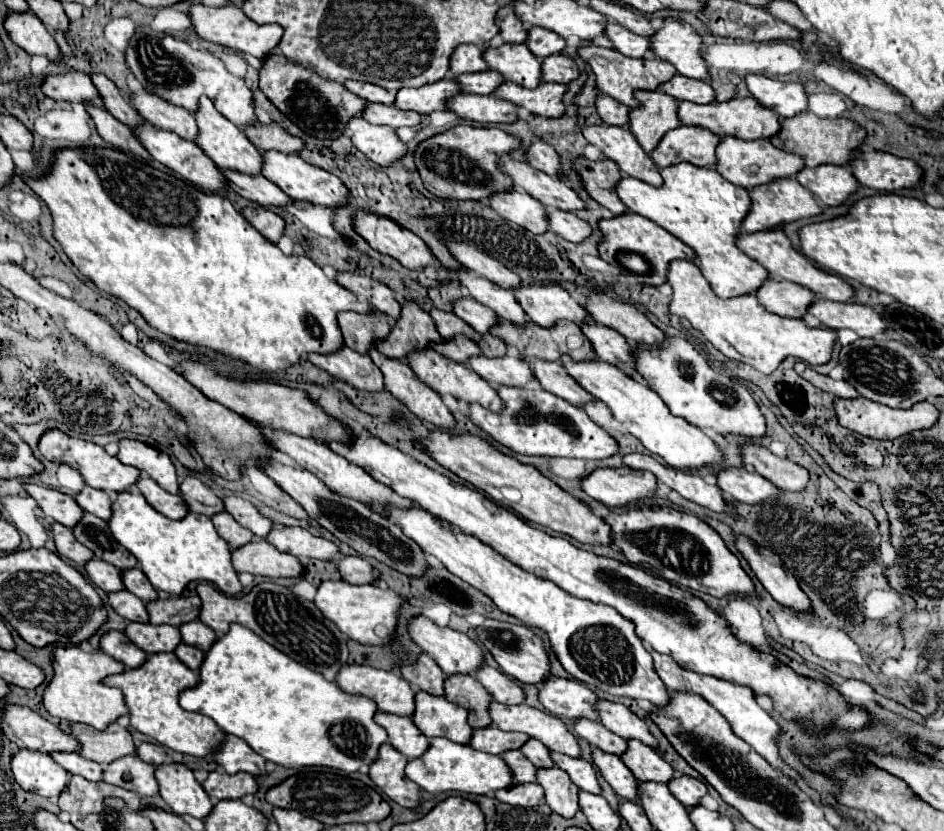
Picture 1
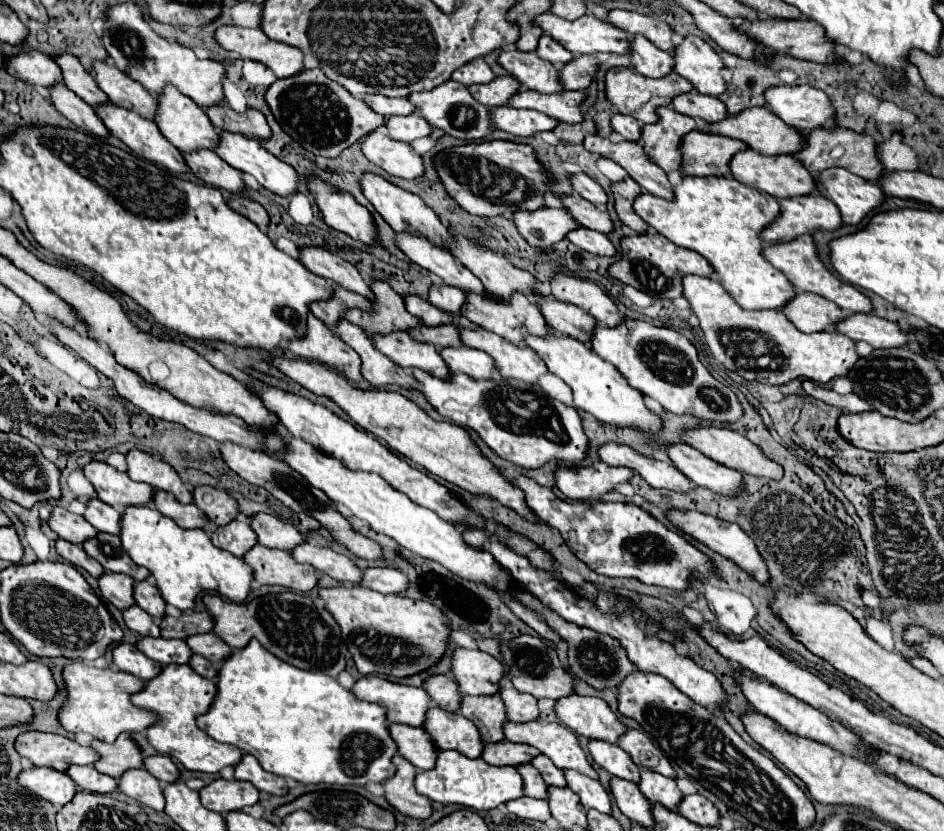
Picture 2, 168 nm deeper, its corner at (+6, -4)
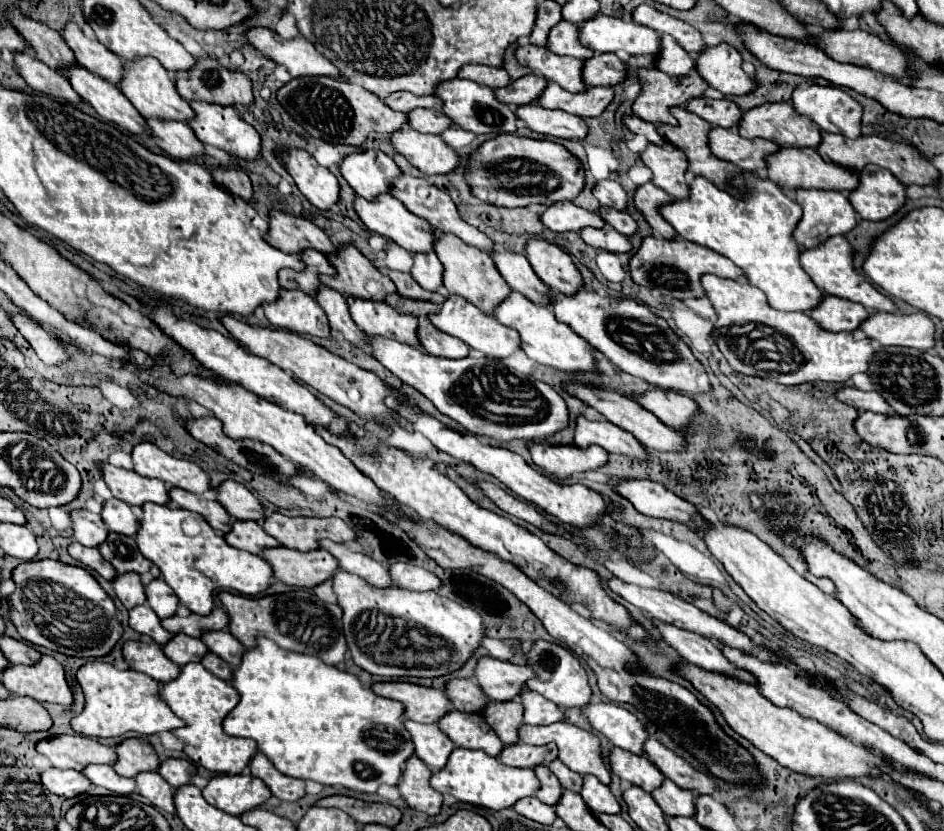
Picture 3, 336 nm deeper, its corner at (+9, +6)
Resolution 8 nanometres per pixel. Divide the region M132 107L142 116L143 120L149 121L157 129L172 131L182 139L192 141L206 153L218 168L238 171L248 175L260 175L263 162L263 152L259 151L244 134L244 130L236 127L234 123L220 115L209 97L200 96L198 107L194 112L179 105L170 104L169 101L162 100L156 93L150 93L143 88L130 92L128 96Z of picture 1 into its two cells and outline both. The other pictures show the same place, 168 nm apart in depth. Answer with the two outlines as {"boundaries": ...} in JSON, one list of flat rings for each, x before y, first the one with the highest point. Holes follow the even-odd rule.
{"boundaries":[[[143,88,130,92,128,100,143,120,149,121,157,129,172,131,187,141,196,139,198,129,193,112,170,104]],[[200,96,198,107,193,112,197,122,198,134,193,143,206,153,218,168,238,171,248,175,260,175,263,162,263,152,259,151,244,134,244,130,220,115,209,97]]]}

